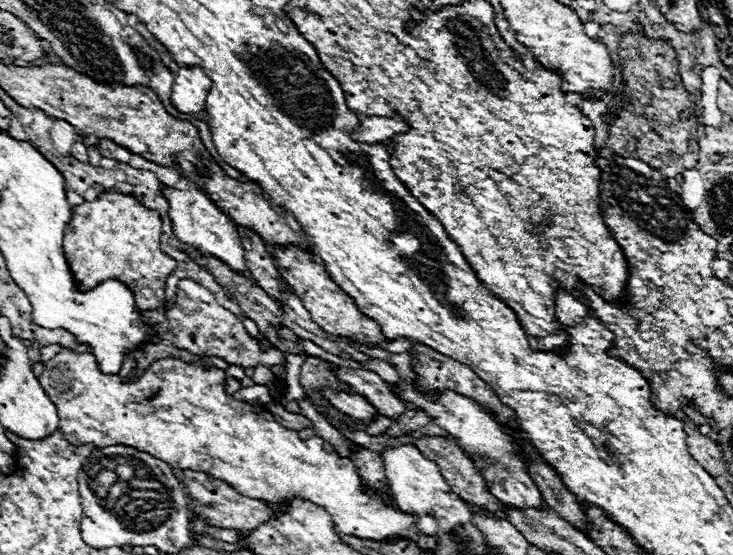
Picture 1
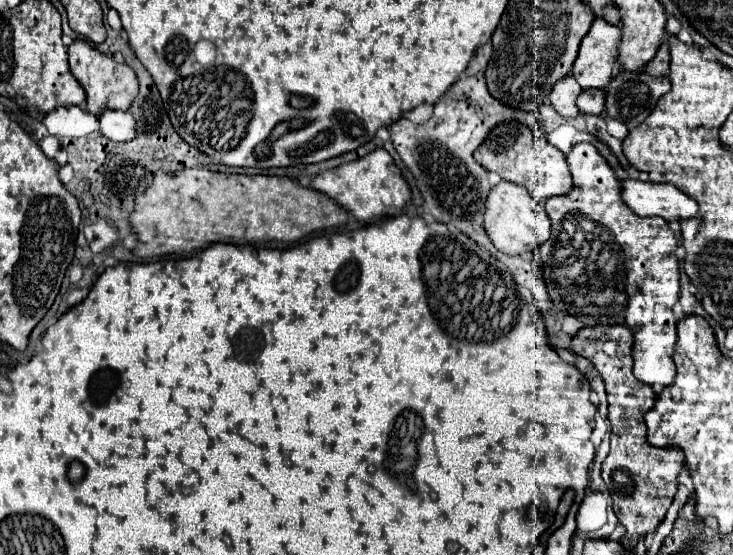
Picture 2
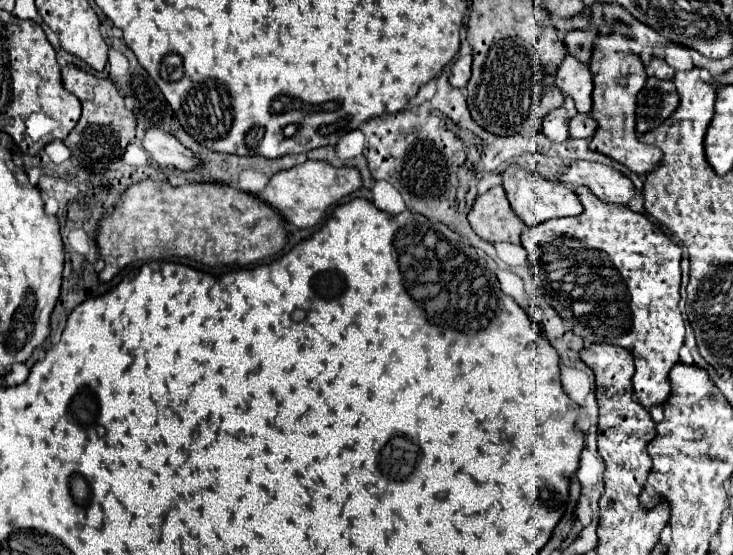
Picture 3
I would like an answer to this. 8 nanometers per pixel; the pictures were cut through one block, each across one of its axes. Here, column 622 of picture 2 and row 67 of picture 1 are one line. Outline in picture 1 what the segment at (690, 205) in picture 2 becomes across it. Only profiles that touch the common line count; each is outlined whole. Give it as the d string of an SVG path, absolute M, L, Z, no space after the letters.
M182 66L172 86L172 104L184 114L196 114L204 110L210 86L212 80L200 66Z

